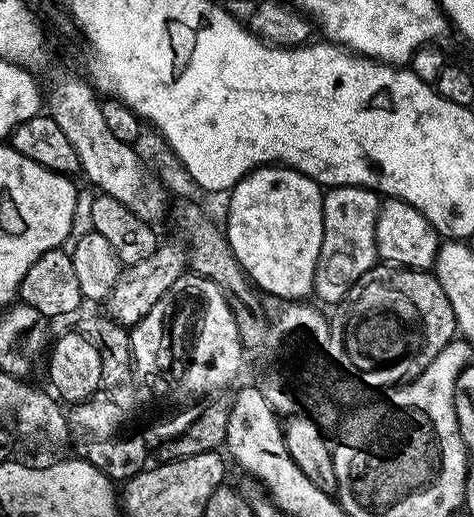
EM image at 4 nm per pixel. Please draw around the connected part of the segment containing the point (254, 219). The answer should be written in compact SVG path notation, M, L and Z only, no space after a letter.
M264 166L255 169L230 189L225 231L237 262L247 271L247 277L260 293L279 296L283 300L303 300L315 287L317 258L321 254L323 237L323 192L320 185L286 166Z

